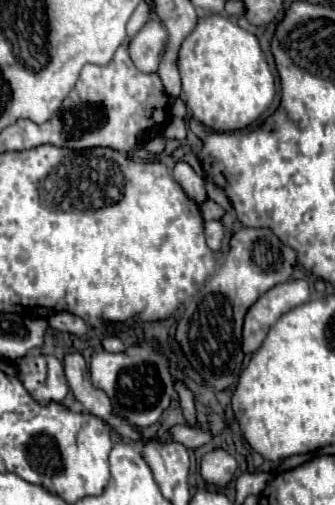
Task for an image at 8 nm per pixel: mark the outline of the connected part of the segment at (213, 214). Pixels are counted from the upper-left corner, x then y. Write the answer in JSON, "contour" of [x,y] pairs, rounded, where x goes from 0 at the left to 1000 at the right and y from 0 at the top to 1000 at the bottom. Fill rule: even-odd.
{"contour":[[[621,392],[621,396],[597,408],[597,424],[603,424],[609,440],[627,440],[627,436],[657,436],[657,432],[675,424],[675,416],[669,416],[657,404],[645,404],[639,396]]]}

